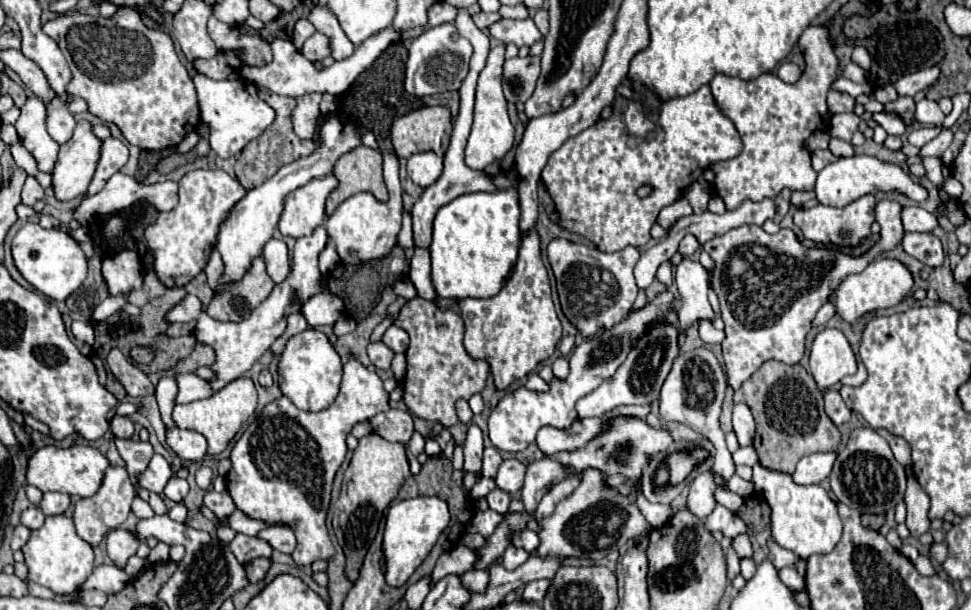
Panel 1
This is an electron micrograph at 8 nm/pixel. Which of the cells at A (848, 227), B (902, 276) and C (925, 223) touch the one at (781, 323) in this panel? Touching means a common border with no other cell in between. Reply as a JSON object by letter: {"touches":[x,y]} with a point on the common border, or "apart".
{"A":{"touches":[828,244]},"B":{"touches":[854,273]},"C":{"touches":[901,220]}}

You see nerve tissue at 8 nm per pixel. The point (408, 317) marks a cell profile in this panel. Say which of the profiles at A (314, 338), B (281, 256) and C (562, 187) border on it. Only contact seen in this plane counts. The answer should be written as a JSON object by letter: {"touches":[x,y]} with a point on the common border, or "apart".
{"A":"apart","B":"apart","C":"apart"}

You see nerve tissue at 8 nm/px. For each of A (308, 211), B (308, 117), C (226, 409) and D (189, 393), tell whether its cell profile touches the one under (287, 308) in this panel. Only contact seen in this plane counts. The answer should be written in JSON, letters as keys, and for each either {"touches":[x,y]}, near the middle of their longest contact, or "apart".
{"A":{"touches":[310,233]},"B":"apart","C":{"touches":[229,382]},"D":{"touches":[210,386]}}

